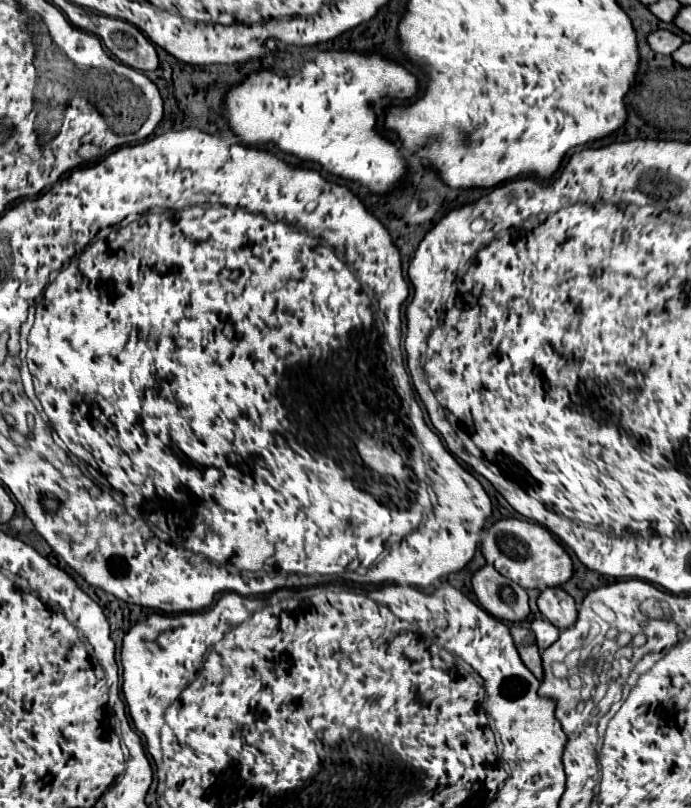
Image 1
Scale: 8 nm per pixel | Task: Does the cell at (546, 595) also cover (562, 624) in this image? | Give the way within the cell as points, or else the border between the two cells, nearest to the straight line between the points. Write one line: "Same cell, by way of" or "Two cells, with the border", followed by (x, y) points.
Same cell, by way of (553, 603)

